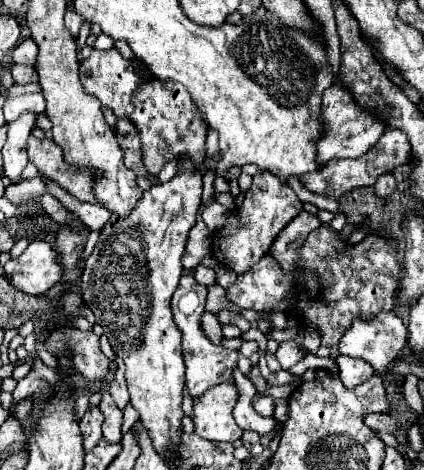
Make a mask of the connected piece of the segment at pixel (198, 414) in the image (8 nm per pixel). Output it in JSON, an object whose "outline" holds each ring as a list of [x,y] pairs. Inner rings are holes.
{"outline":[[[234,380],[208,388],[202,396],[194,398],[192,422],[194,432],[204,440],[236,442],[244,430],[234,422],[232,410],[238,402],[238,388]]]}

